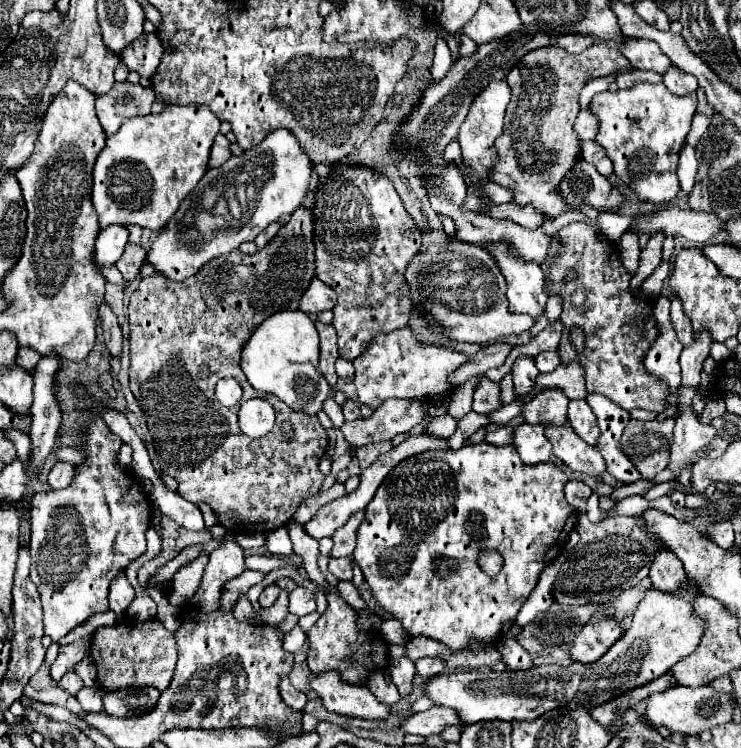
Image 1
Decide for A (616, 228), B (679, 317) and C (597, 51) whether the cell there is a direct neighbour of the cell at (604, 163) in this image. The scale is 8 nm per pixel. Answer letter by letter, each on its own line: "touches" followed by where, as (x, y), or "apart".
A: apart
B: apart
C: touches (579, 149)

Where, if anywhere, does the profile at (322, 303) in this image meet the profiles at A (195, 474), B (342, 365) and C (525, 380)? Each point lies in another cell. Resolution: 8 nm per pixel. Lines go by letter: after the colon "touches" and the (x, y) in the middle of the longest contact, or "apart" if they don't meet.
A: touches (304, 291)
B: apart
C: apart

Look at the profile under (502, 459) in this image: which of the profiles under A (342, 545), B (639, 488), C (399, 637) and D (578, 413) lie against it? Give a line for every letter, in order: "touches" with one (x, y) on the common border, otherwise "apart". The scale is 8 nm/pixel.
A: touches (356, 533)
B: apart
C: touches (400, 623)
D: apart

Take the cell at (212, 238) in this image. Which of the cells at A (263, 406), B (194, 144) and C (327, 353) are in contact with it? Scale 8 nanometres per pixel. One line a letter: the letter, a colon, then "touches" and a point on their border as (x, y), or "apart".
A: apart
B: touches (182, 201)
C: apart

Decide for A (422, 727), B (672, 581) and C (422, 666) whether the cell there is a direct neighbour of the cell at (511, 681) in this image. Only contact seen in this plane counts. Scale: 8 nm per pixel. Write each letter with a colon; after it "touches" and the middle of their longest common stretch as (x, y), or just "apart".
A: touches (451, 710)
B: touches (669, 591)
C: touches (437, 673)

